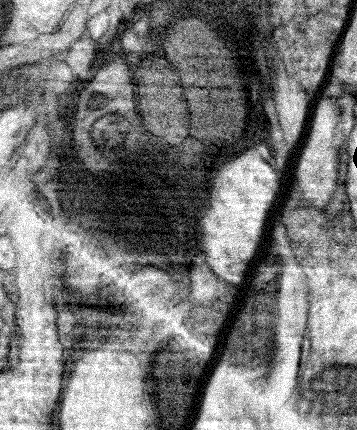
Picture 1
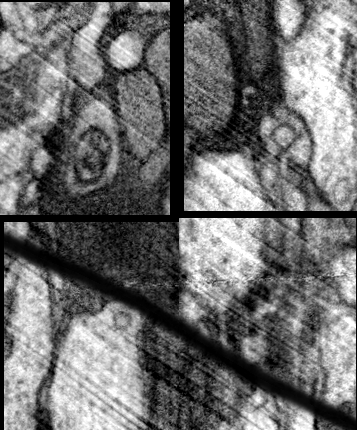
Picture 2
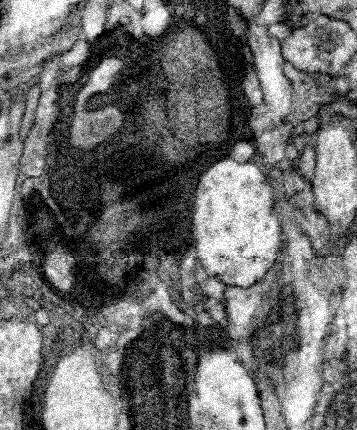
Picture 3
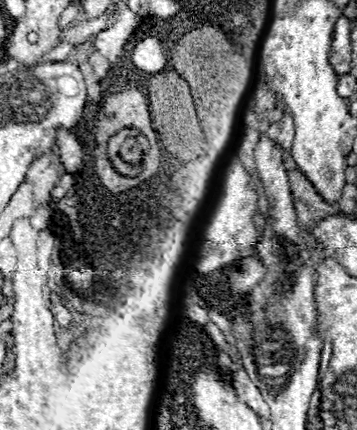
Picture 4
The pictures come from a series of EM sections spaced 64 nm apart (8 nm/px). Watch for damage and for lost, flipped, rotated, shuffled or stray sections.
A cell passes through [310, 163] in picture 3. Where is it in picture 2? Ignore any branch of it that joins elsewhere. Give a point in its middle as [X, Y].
[300, 149]

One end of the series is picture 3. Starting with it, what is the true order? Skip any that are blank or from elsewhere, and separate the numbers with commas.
3, 1, 4, 2

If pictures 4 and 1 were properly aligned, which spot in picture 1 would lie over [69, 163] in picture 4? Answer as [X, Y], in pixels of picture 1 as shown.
[56, 147]

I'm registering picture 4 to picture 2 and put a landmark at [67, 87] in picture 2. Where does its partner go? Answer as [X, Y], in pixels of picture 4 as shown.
[93, 88]

